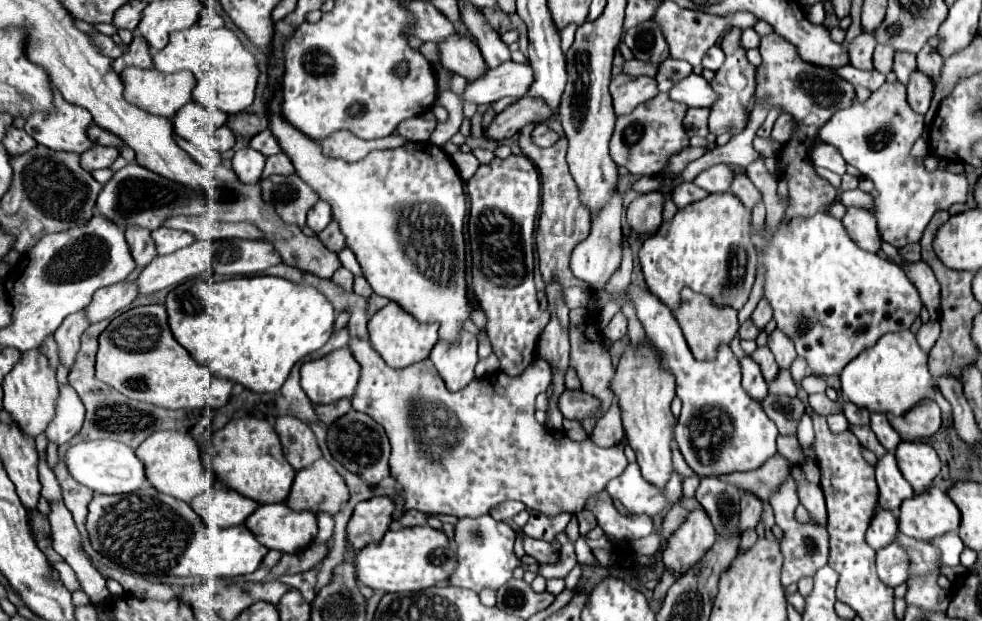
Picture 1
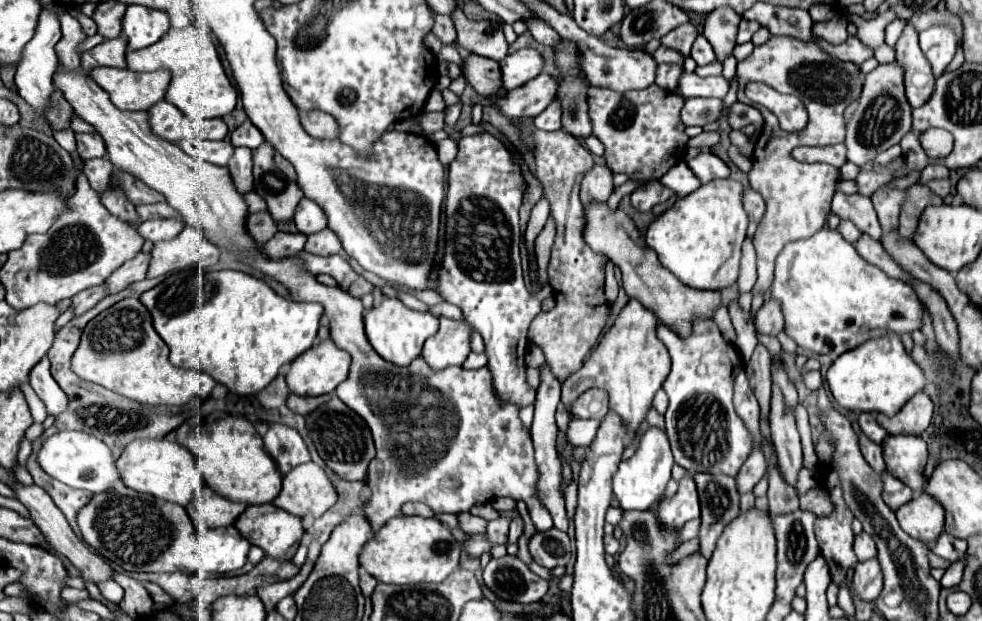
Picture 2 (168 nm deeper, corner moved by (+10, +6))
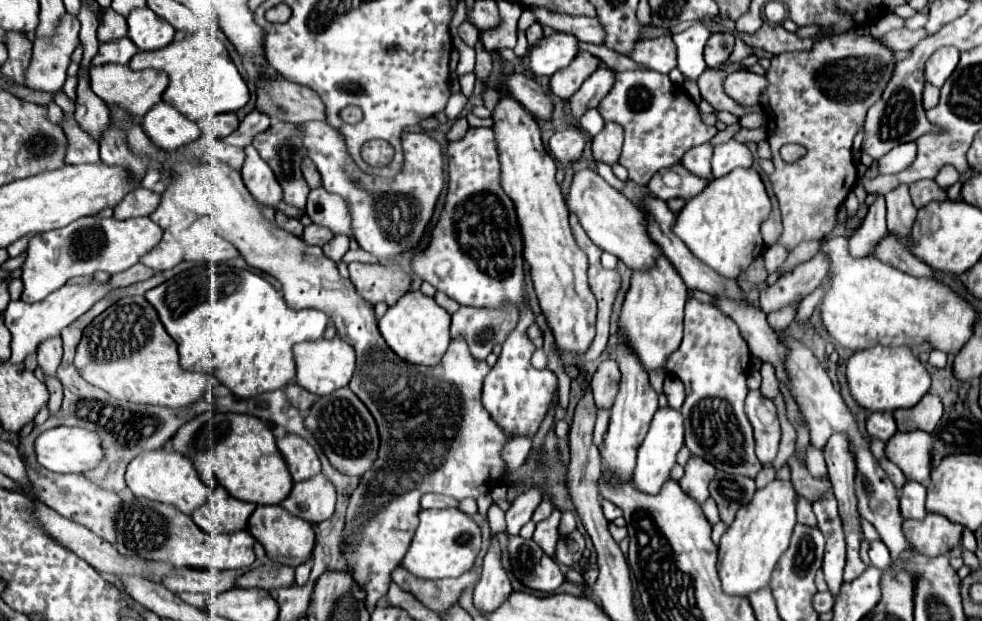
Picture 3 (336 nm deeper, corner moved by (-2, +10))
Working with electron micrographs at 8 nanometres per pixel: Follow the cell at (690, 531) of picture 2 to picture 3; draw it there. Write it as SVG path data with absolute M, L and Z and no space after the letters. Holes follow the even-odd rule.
M708 497L708 499L702 503L702 511L704 511L704 515L708 517L708 521L710 521L712 525L716 525L716 523L720 521L720 517L718 517L718 507L716 507L716 503L714 503L712 497Z

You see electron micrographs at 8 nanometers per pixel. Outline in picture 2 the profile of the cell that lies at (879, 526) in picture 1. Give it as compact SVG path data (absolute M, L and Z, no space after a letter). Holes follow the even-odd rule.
M866 531L856 535L856 539L854 539L854 553L858 555L860 561L866 561L866 559L876 555L876 543Z

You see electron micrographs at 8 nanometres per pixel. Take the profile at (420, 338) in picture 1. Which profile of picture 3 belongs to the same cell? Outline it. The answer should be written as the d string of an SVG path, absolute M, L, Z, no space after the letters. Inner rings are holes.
M410 291L406 293L396 305L392 305L386 315L378 321L378 329L384 337L384 341L388 343L388 347L404 361L414 363L414 365L438 365L438 361L442 359L442 353L446 353L448 343L450 343L450 313L444 311L432 297L426 297L422 291Z

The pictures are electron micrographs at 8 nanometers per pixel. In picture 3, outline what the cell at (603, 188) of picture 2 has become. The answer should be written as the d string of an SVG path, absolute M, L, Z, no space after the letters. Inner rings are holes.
M606 121L604 129L592 139L594 159L606 161L608 165L616 163L620 157L620 149L622 149L622 137L624 137L622 127L614 121Z

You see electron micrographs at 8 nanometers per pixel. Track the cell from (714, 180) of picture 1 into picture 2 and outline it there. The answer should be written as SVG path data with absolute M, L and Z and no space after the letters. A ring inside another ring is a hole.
M700 153L686 163L702 183L708 183L712 179L726 179L730 175L728 165L714 153Z

